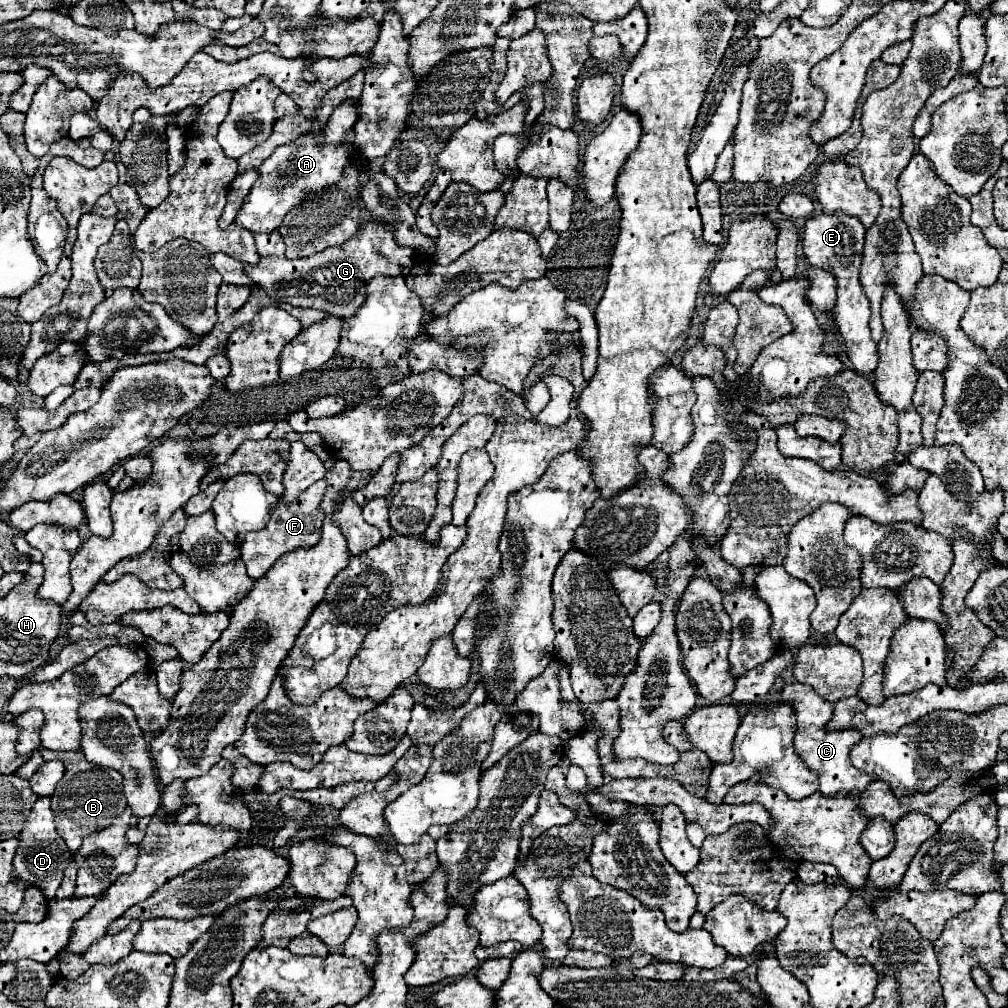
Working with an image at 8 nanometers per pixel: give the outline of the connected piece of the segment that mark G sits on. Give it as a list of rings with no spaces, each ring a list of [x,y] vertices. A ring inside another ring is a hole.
[[[368,221],[360,231],[338,247],[324,249],[314,257],[286,259],[262,257],[258,265],[246,265],[248,277],[258,283],[276,303],[312,307],[336,317],[352,317],[366,299],[366,285],[376,275],[404,275],[414,265],[414,251],[398,247],[392,231],[380,221]]]

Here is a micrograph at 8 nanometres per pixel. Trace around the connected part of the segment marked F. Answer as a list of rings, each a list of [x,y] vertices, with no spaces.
[[[326,479],[316,481],[310,489],[304,489],[298,495],[298,499],[292,501],[292,505],[282,505],[282,501],[278,501],[278,505],[274,507],[274,513],[270,515],[270,521],[264,529],[246,533],[242,547],[240,547],[240,551],[242,551],[240,557],[246,563],[246,569],[252,579],[260,579],[284,553],[294,551],[298,547],[312,547],[318,543],[320,531],[322,531],[322,521],[326,517],[320,507],[324,493],[326,493]]]

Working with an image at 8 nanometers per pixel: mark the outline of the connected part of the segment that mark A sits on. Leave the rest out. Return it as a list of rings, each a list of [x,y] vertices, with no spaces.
[[[346,99],[342,105],[334,109],[322,131],[304,133],[298,141],[292,141],[290,145],[280,145],[270,155],[270,159],[262,161],[258,169],[258,179],[252,185],[234,221],[252,233],[272,233],[278,229],[286,213],[292,207],[300,205],[308,193],[328,185],[336,185],[344,177],[344,167],[352,157],[352,145],[344,143],[344,137],[346,133],[352,131],[356,119],[358,119],[358,101]]]

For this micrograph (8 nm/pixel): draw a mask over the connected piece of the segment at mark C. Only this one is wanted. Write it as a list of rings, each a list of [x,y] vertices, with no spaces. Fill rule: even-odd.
[[[798,681],[786,683],[780,691],[780,703],[788,703],[794,709],[796,715],[796,731],[794,731],[794,749],[800,755],[800,759],[806,763],[806,767],[814,769],[820,777],[820,793],[826,797],[836,797],[840,791],[846,791],[848,795],[860,797],[864,793],[866,785],[872,781],[866,773],[860,773],[852,763],[850,763],[850,747],[856,745],[862,735],[856,729],[845,729],[841,731],[826,731],[824,725],[832,717],[832,703],[824,701],[810,689],[810,685],[802,685]]]

